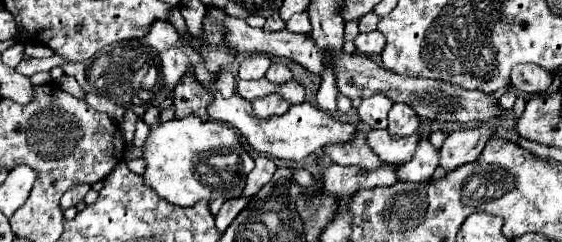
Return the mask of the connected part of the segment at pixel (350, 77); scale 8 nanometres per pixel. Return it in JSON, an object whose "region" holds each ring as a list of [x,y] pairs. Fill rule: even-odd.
{"region":[[[341,52],[341,58],[333,64],[333,72],[337,74],[337,88],[343,92],[349,100],[355,98],[369,98],[373,94],[385,94],[393,102],[403,102],[413,108],[413,112],[419,118],[427,120],[439,120],[439,122],[477,122],[477,120],[493,120],[495,116],[503,116],[503,108],[499,106],[499,100],[495,100],[491,94],[485,92],[471,92],[457,84],[439,82],[439,80],[427,80],[427,78],[411,78],[411,76],[399,76],[395,72],[383,70],[377,66],[371,58],[363,54],[347,54]]]}

